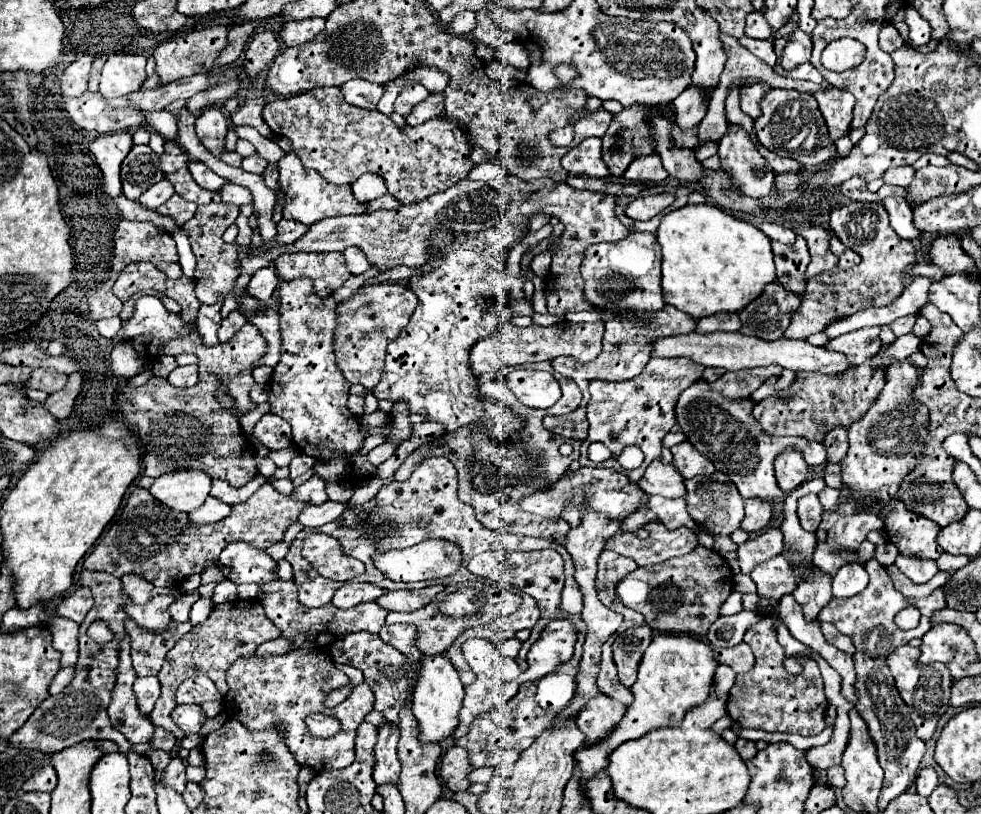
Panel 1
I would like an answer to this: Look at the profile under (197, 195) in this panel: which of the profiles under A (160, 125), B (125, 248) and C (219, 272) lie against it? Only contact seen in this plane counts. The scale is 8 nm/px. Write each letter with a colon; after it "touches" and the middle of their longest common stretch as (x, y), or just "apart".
A: apart
B: apart
C: touches (209, 202)

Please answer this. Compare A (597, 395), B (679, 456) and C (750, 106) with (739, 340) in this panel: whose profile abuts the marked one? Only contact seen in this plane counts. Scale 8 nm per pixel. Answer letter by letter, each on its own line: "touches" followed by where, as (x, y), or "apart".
A: touches (680, 357)
B: apart
C: apart

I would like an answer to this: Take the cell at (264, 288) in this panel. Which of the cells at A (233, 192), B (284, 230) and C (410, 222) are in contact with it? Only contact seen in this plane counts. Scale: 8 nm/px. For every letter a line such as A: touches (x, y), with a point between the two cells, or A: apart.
A: apart
B: apart
C: touches (262, 267)

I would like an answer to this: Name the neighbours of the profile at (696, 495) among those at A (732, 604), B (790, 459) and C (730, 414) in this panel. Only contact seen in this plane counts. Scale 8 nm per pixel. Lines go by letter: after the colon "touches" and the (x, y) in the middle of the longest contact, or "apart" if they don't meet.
A: apart
B: apart
C: touches (732, 482)

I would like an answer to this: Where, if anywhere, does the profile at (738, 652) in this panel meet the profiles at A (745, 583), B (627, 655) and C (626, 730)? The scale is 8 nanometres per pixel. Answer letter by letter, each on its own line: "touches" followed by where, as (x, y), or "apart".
A: apart
B: apart
C: touches (715, 656)

